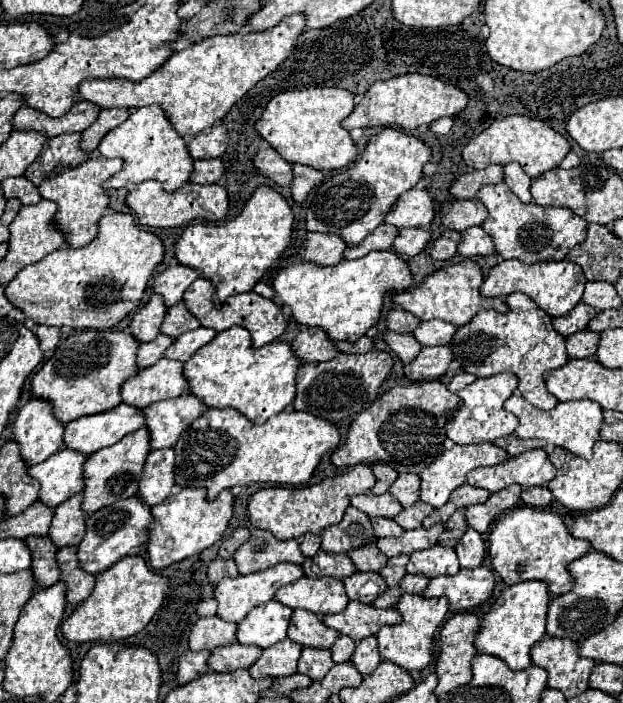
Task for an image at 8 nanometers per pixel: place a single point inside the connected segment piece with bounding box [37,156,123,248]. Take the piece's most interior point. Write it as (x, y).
(78, 192)

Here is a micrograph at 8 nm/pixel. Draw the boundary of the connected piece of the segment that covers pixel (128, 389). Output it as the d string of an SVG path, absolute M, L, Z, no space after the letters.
M161 358L157 364L141 370L141 376L127 380L121 388L121 398L129 406L145 408L165 398L177 398L189 388L183 378L183 362Z

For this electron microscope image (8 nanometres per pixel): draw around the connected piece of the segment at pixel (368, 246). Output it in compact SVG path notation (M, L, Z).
M379 224L379 226L373 230L373 234L369 234L361 244L349 246L349 248L343 252L343 260L363 258L365 254L369 254L369 252L373 252L373 250L391 250L395 236L397 236L395 226Z

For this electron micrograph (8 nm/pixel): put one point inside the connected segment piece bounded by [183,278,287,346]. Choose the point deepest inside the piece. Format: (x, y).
(263, 318)

